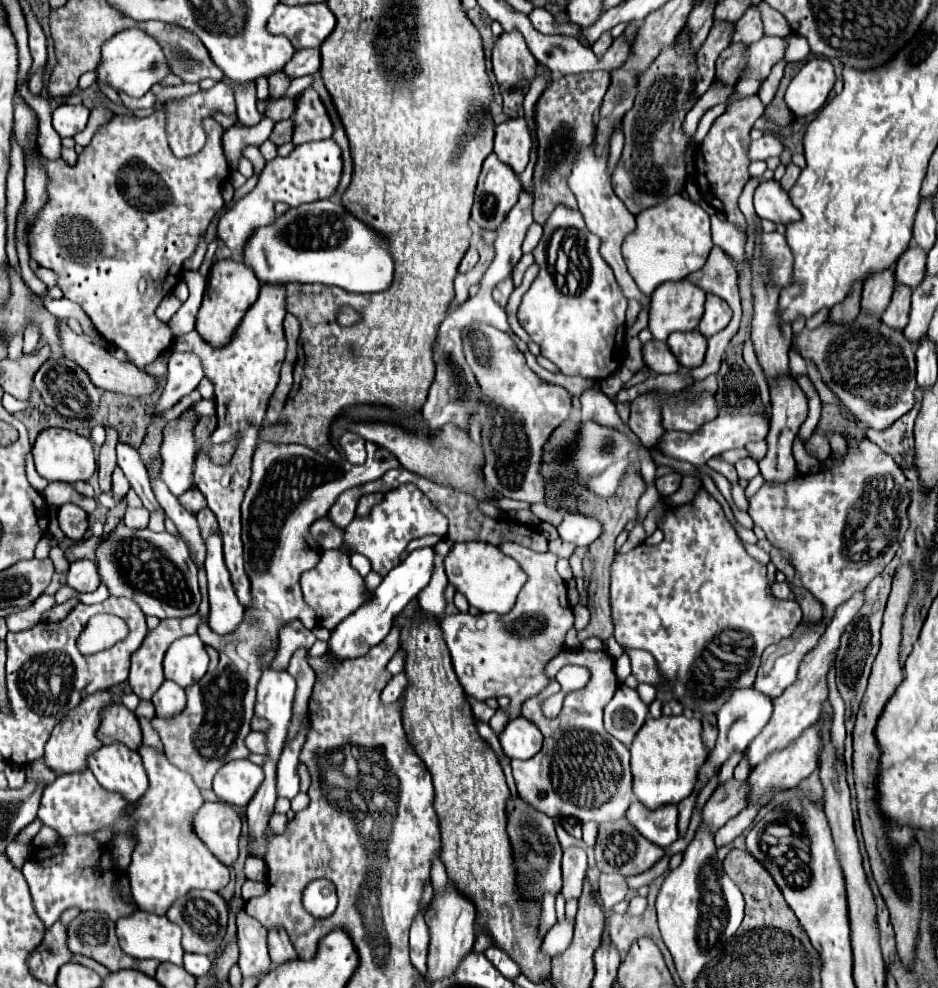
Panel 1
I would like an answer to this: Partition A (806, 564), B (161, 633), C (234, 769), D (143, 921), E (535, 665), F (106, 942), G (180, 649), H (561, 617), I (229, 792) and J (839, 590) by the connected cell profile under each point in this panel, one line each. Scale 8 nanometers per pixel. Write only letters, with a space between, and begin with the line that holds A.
A J
B
C I
D
E H
F
G

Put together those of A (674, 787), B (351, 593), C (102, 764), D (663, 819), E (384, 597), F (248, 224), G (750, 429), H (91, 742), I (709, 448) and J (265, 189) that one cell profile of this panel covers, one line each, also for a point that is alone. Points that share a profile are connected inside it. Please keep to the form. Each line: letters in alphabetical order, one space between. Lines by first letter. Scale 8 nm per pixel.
A
B
C
D
E
F J
G I
H

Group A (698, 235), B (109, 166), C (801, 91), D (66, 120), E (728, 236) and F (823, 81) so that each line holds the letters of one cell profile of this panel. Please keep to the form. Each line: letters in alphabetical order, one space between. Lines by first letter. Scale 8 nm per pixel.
A
B
C F
D
E

